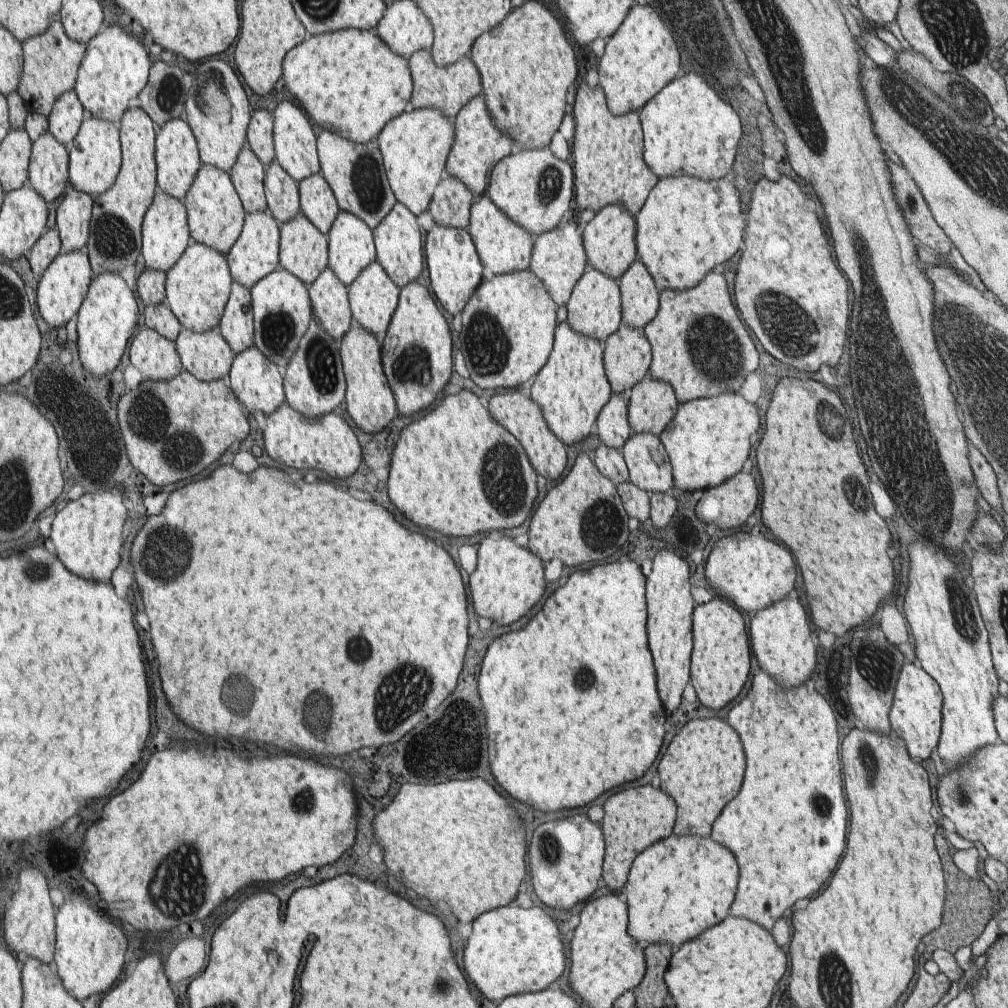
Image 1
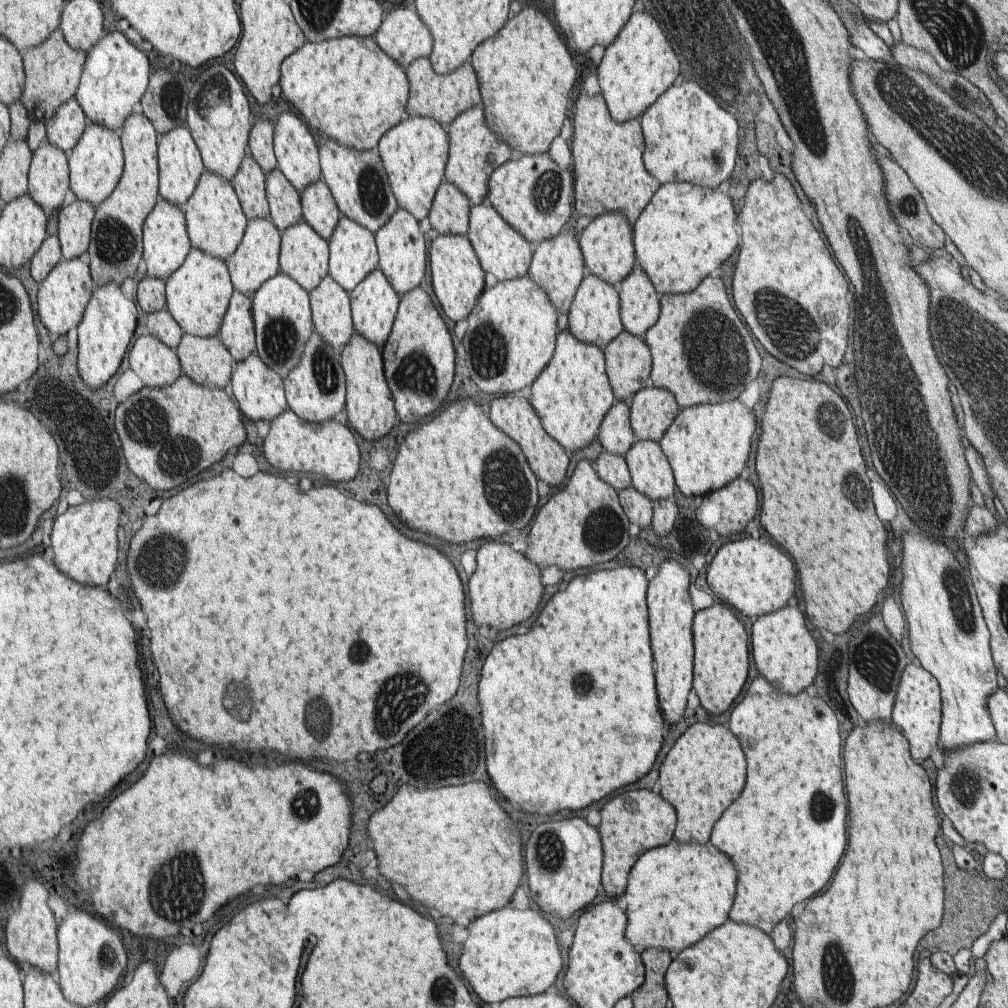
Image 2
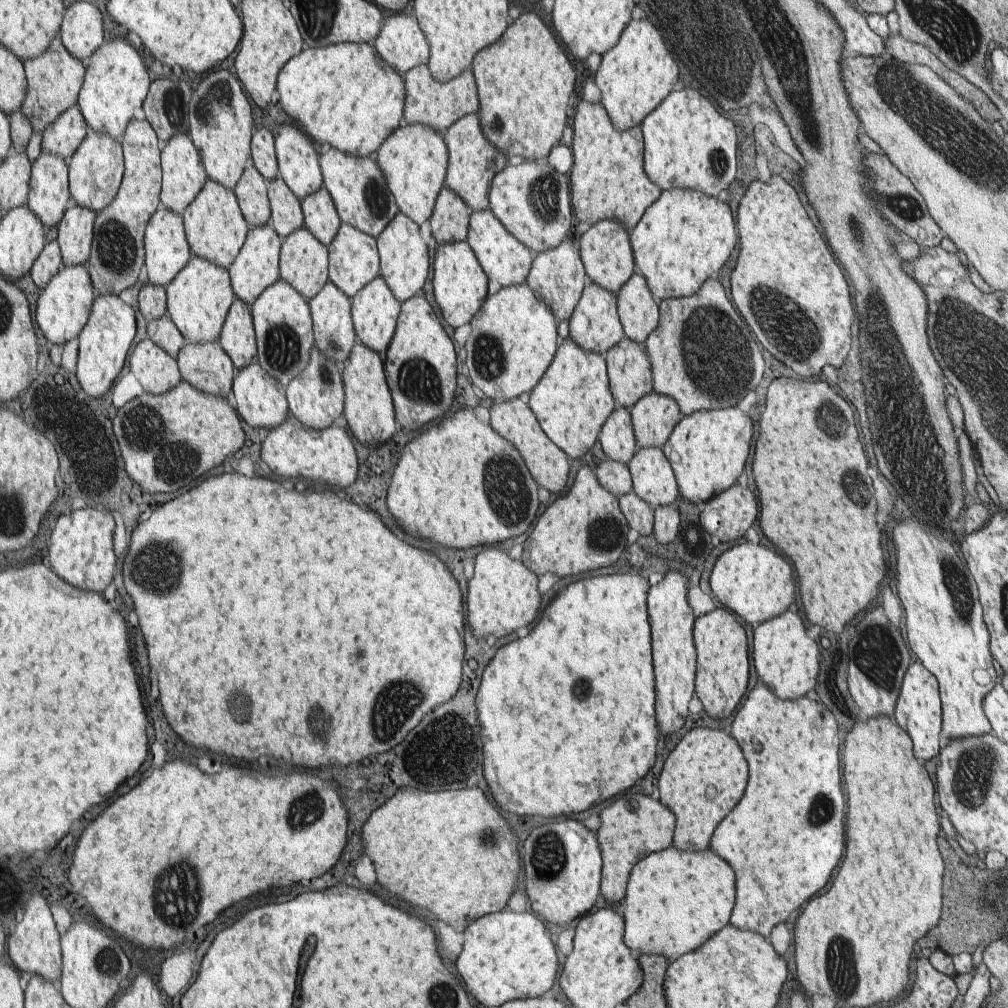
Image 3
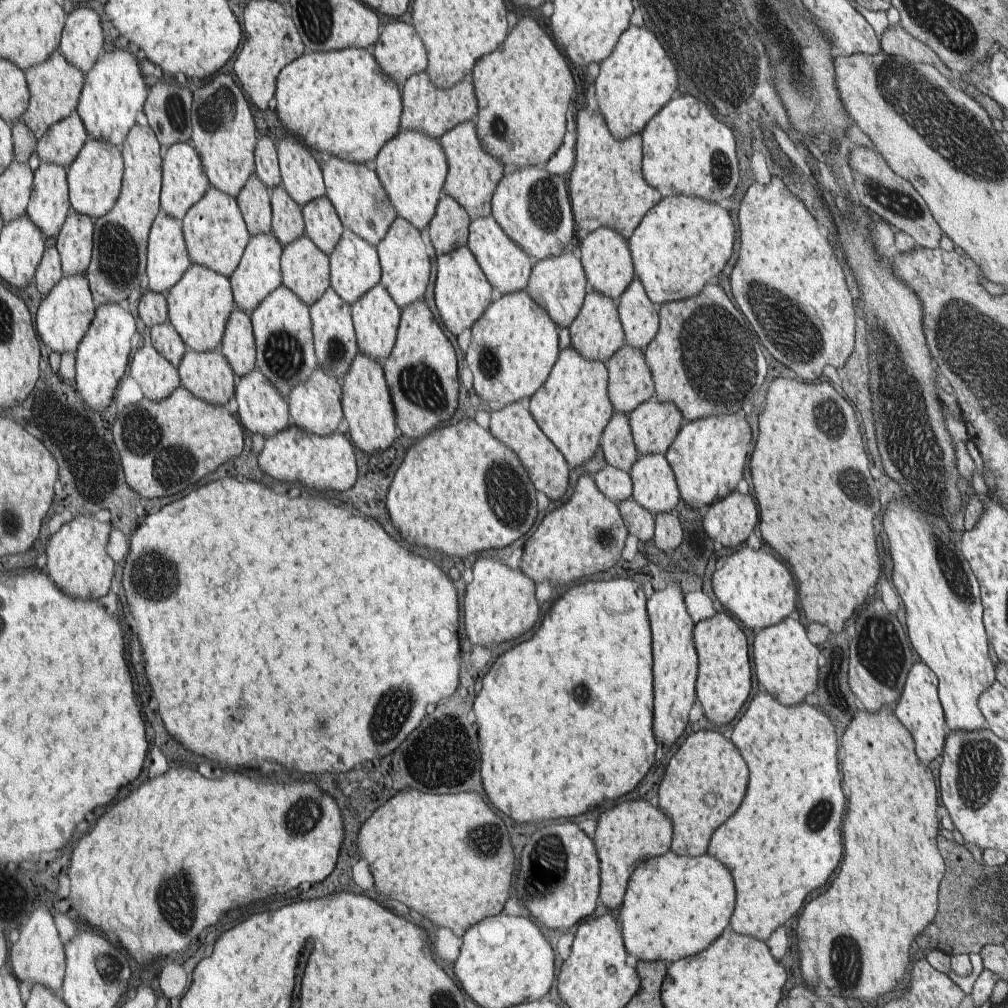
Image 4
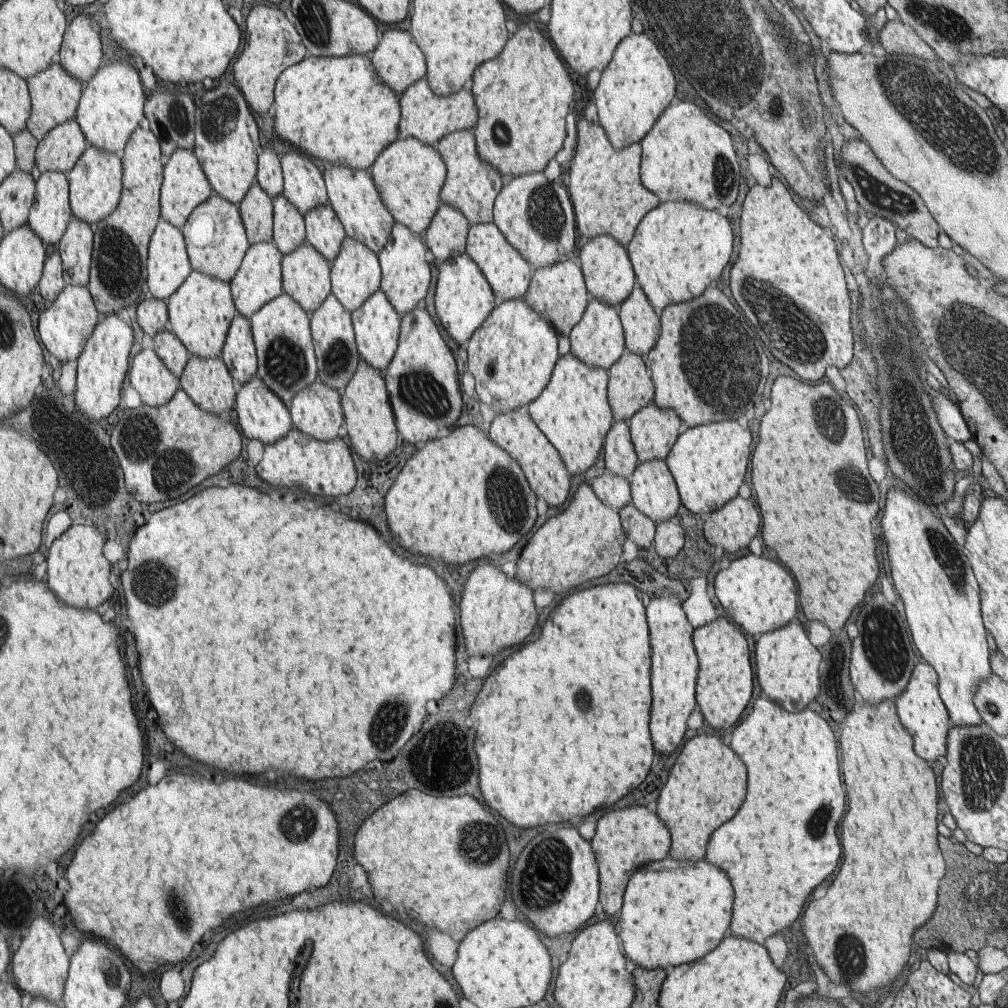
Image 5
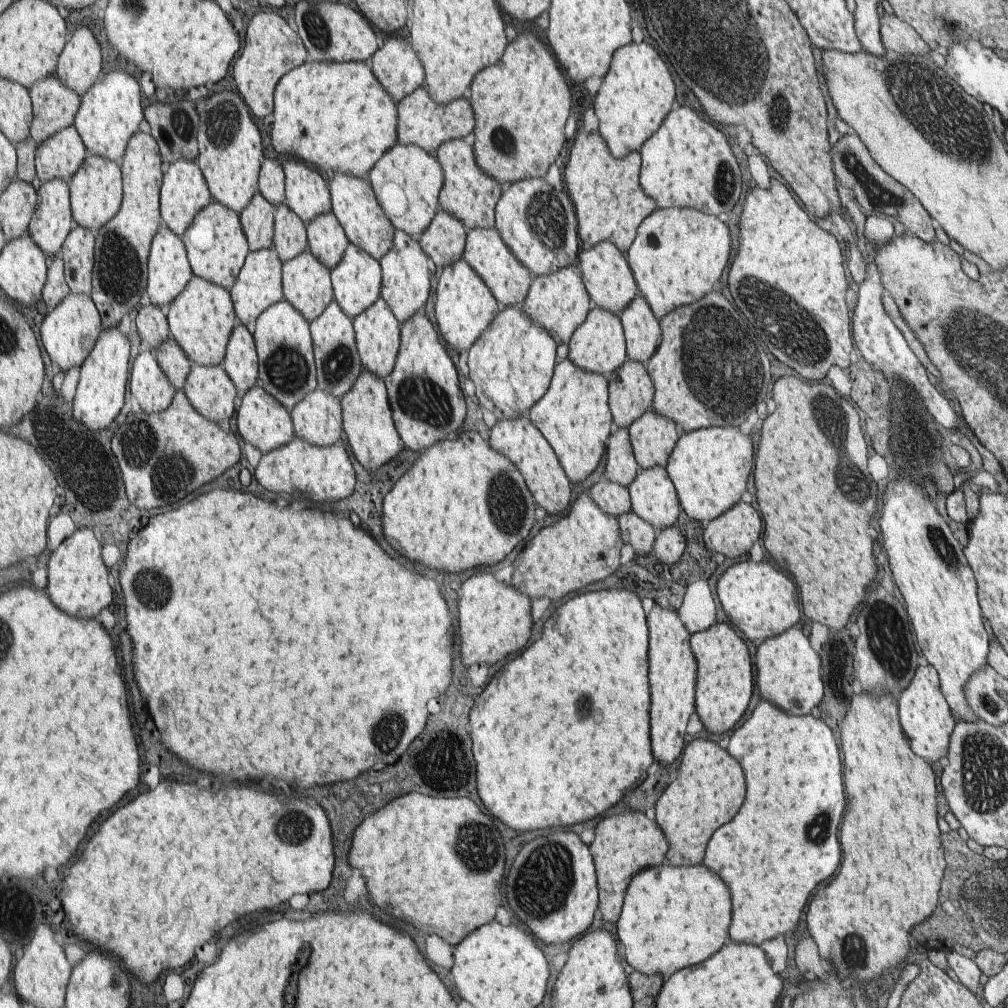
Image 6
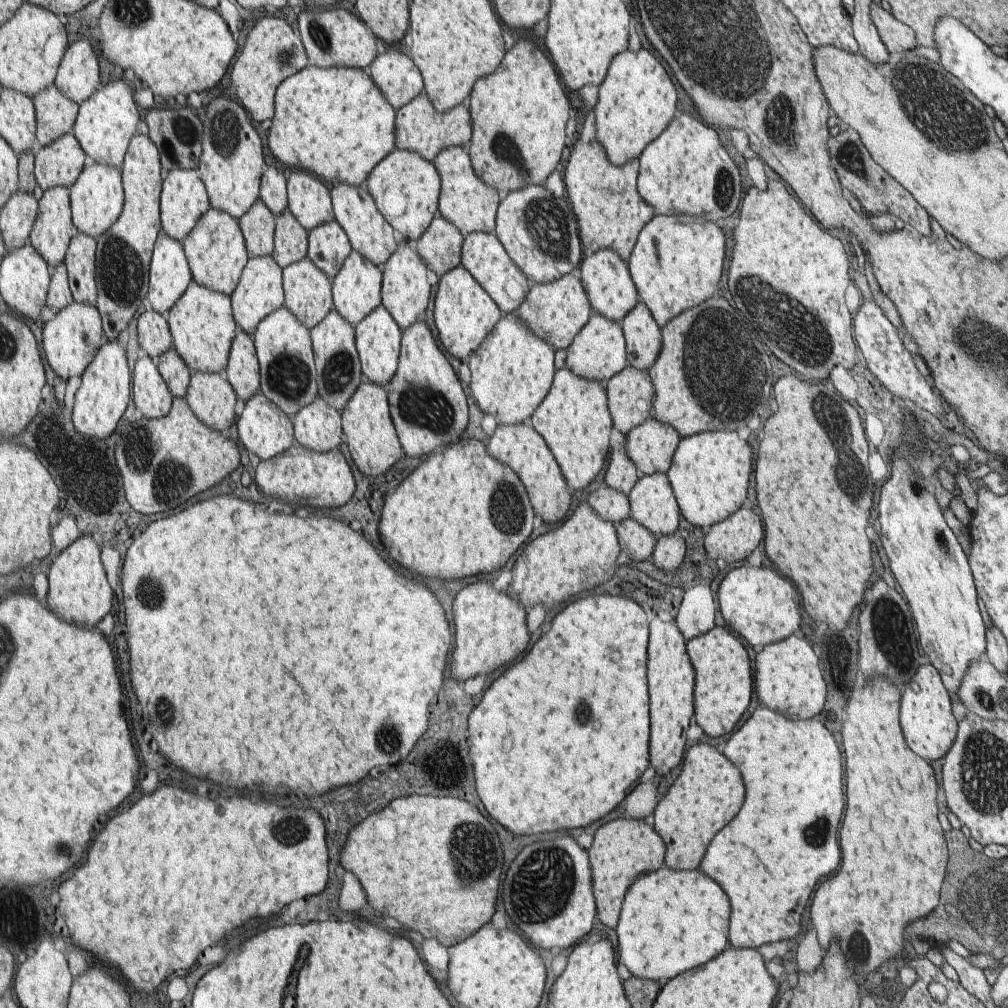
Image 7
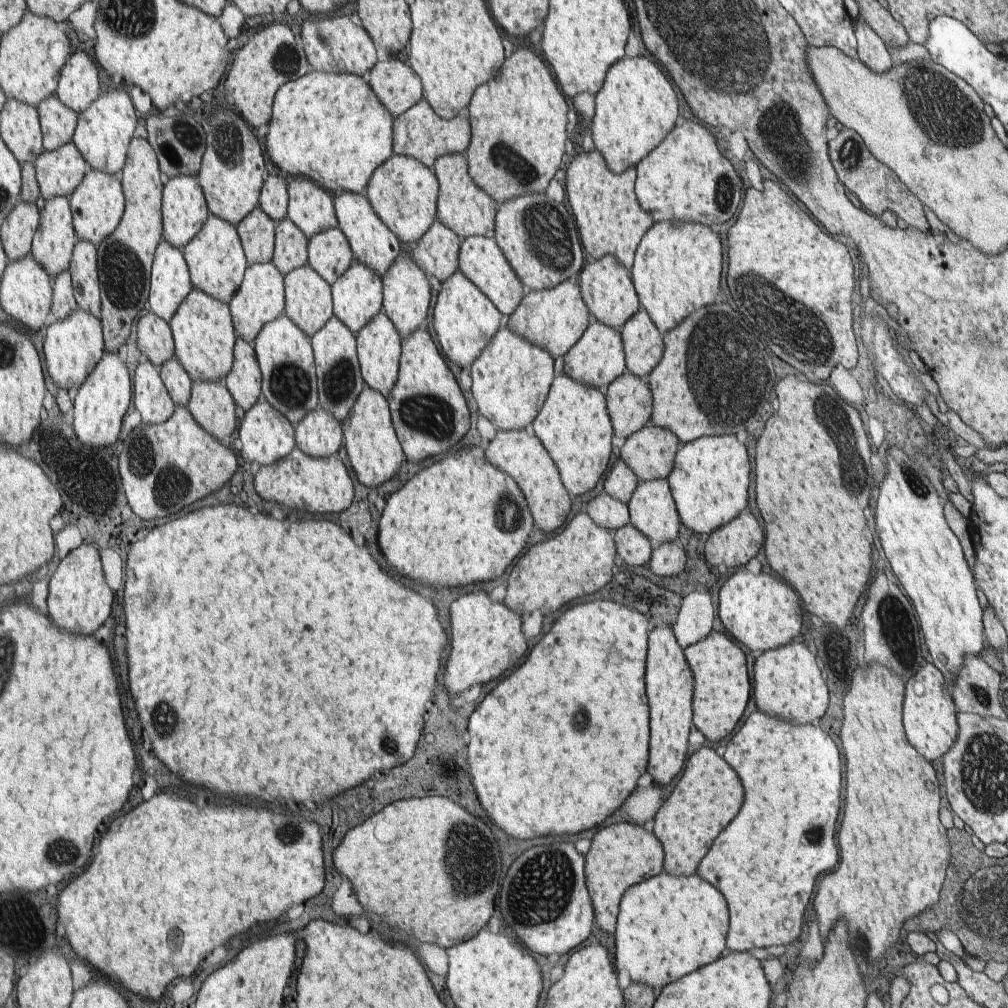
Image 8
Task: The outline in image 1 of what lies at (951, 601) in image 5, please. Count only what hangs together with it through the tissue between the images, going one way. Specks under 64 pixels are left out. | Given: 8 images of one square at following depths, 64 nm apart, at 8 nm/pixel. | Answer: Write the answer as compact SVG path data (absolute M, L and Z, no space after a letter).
M932 542L910 544L910 584L904 615L912 630L920 666L938 682L943 694L937 749L950 772L968 762L982 746L999 741L992 710L999 696L999 678L993 665L988 630L974 592L966 585L969 582L950 556Z

